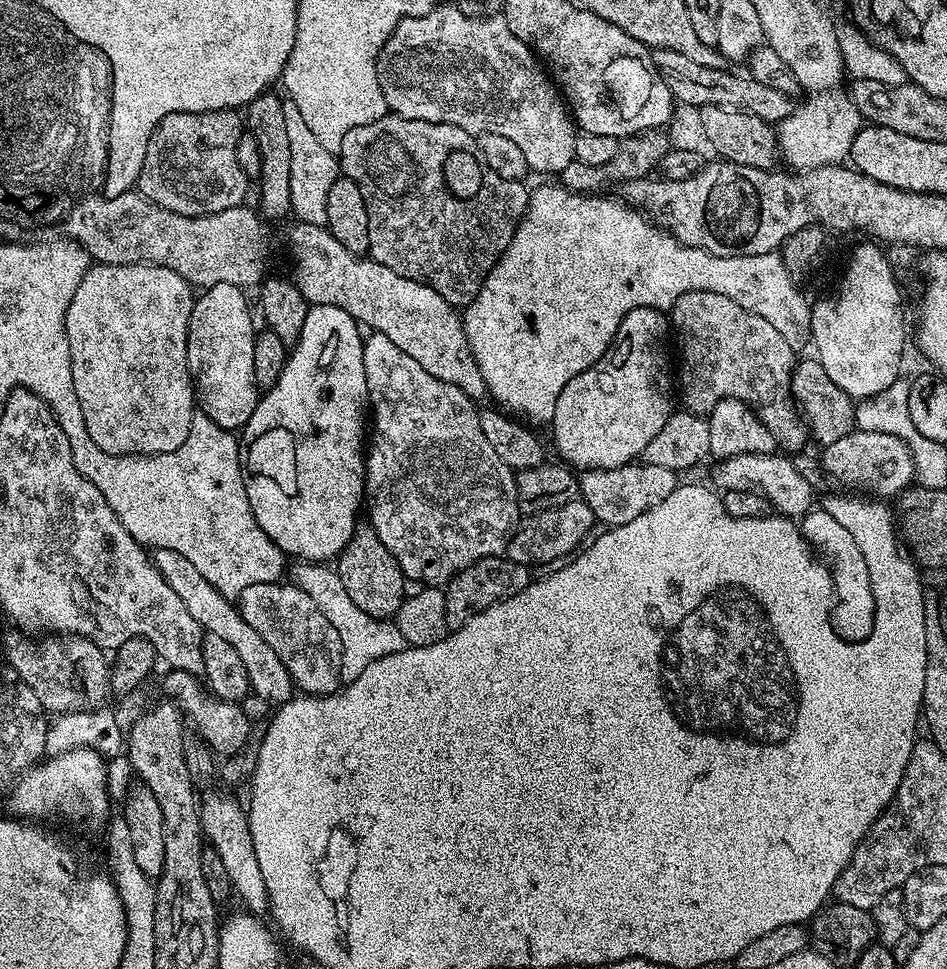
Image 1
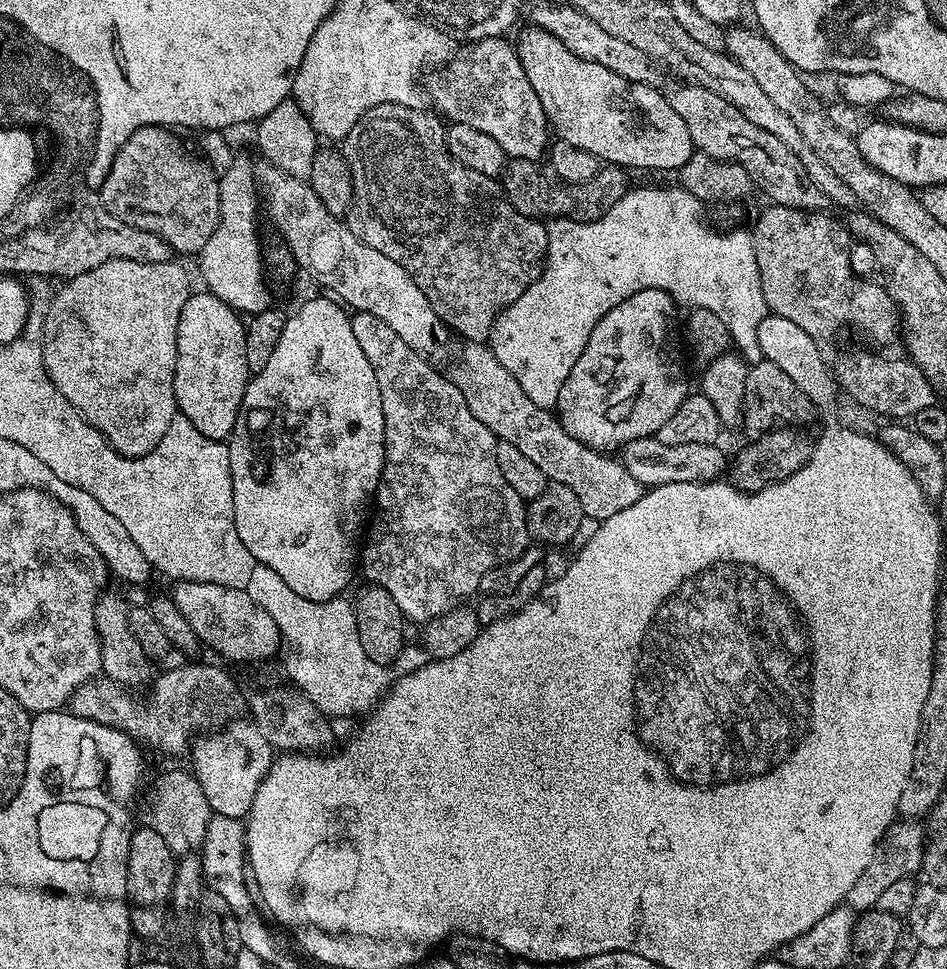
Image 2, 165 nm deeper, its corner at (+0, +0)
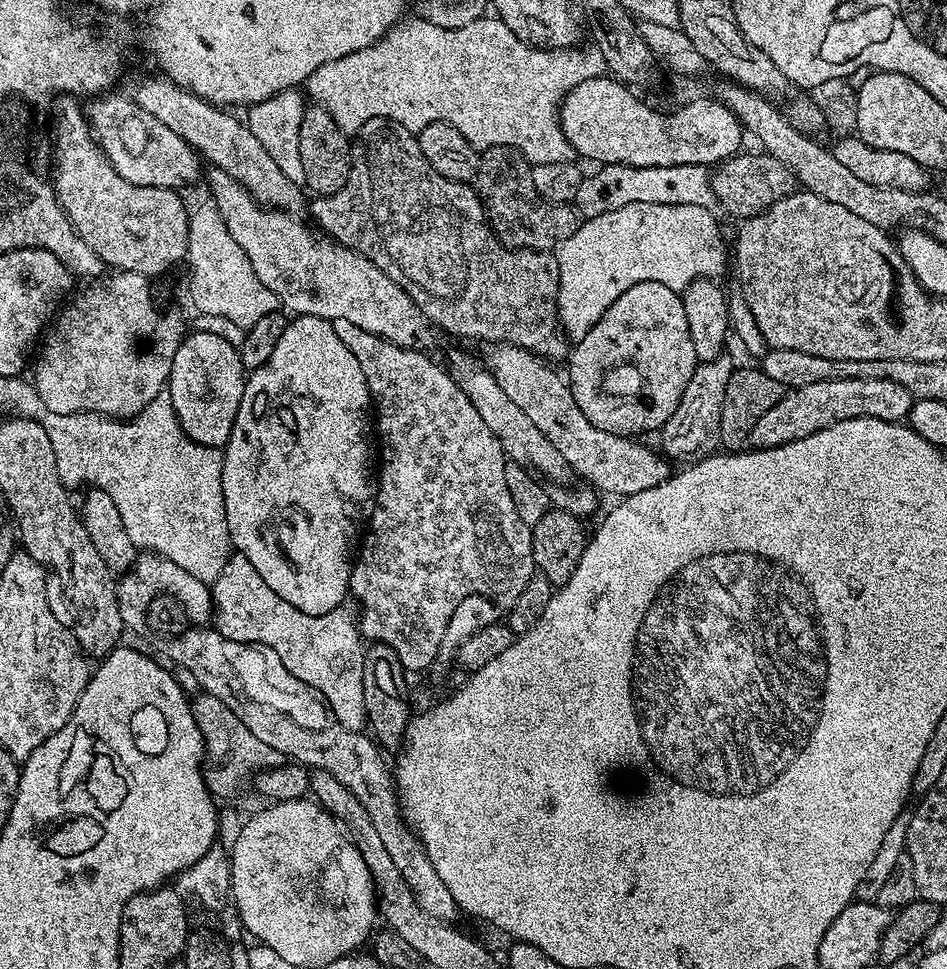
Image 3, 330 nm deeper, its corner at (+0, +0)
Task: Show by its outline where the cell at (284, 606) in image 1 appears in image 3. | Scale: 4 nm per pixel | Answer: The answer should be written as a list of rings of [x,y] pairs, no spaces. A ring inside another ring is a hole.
[[[141,551],[135,564],[119,577],[116,597],[125,629],[144,630],[149,598],[169,595],[181,603],[188,626],[179,635],[169,637],[163,644],[167,656],[196,680],[201,691],[222,700],[266,746],[278,750],[287,759],[306,768],[334,775],[362,803],[371,825],[377,831],[386,854],[402,874],[418,906],[438,921],[453,923],[460,911],[449,887],[442,882],[425,846],[405,821],[396,794],[395,779],[375,739],[363,731],[352,731],[342,726],[326,703],[312,688],[306,686],[282,663],[270,646],[262,643],[234,642],[214,628],[194,628],[213,619],[212,590],[194,574],[170,562],[157,552]]]

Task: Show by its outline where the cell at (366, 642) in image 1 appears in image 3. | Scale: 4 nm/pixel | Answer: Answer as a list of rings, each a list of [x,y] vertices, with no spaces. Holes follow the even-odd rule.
[[[239,554],[229,555],[222,574],[212,581],[214,628],[234,642],[262,643],[282,658],[291,674],[301,679],[326,703],[334,718],[348,730],[361,731],[368,723],[364,697],[365,641],[357,621],[341,606],[321,616],[302,614],[294,606],[282,602],[249,560]]]

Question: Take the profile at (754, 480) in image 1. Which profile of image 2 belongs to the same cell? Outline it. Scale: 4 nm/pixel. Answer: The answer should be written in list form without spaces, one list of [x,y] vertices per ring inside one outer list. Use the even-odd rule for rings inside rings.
[[[647,436],[646,438],[638,438],[634,442],[624,445],[622,449],[622,463],[626,470],[630,470],[630,474],[634,474],[634,478],[638,478],[640,484],[648,488],[657,488],[658,486],[666,486],[674,482],[709,484],[711,480],[720,480],[721,477],[723,477],[723,472],[725,475],[730,460],[729,457],[724,457],[723,450],[716,444],[707,444],[706,442],[682,442],[678,446],[670,446],[666,442],[659,440],[656,436]]]

